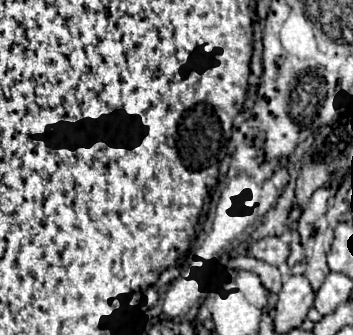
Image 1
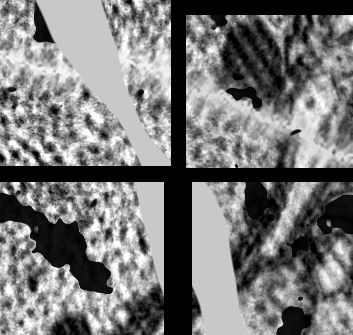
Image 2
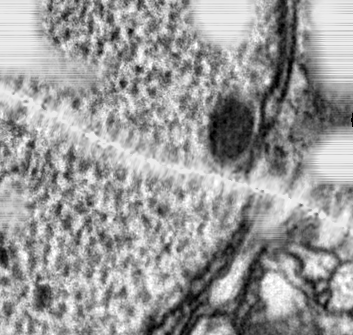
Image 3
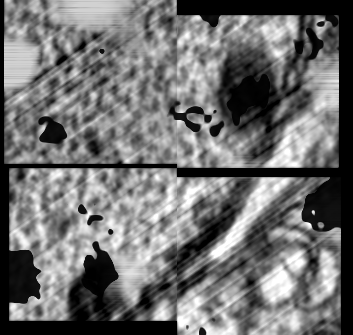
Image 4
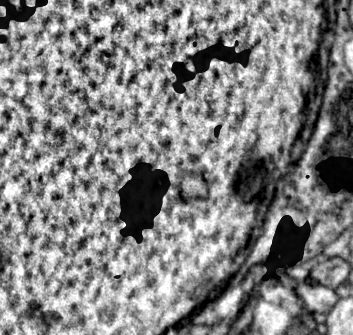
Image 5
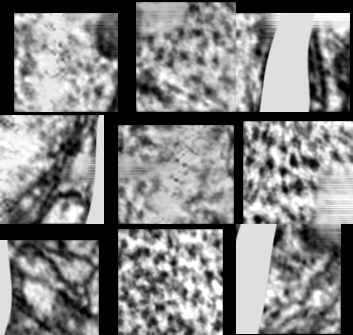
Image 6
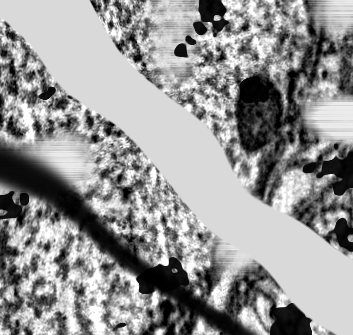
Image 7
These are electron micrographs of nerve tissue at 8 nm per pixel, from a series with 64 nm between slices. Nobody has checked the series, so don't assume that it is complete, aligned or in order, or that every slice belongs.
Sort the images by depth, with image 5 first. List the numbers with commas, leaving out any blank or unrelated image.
5, 6, 3, 7, 1, 4, 2

